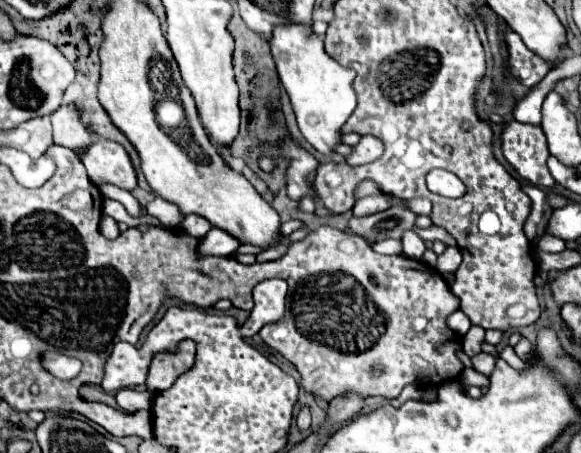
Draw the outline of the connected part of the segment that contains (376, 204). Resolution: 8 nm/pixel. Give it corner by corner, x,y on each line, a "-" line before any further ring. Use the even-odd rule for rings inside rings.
370,194
370,196
356,200
352,214
354,216
368,216
368,214
384,212
384,210
388,210
388,206
390,206
390,200
384,194

